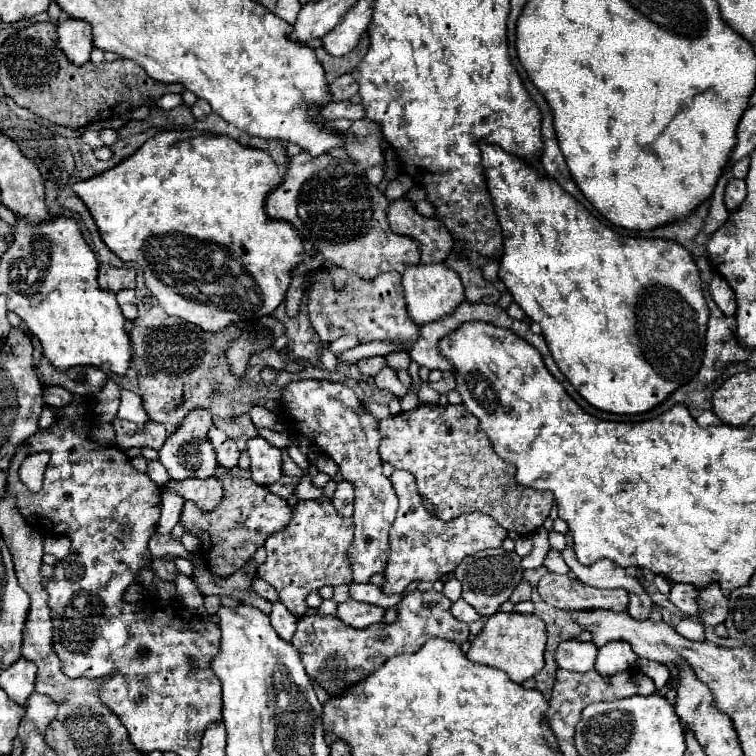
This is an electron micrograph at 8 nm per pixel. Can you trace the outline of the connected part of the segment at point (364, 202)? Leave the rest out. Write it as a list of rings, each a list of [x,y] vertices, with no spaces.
[[[300,152],[298,156],[290,158],[288,174],[284,182],[268,196],[266,200],[266,214],[276,220],[290,222],[302,238],[310,240],[314,248],[324,256],[324,266],[332,272],[334,286],[342,288],[348,274],[356,272],[362,278],[370,280],[380,272],[404,272],[408,266],[420,260],[420,242],[402,234],[394,234],[388,226],[386,218],[388,198],[366,180],[364,168],[348,164],[344,160],[336,160],[332,156],[310,156],[308,152]]]

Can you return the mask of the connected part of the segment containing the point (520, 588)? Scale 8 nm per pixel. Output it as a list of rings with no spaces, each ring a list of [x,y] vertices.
[[[522,580],[522,582],[516,586],[516,590],[512,592],[510,602],[512,602],[512,604],[518,604],[518,602],[522,602],[522,600],[530,600],[530,590],[532,590],[532,586],[530,586],[526,580]]]

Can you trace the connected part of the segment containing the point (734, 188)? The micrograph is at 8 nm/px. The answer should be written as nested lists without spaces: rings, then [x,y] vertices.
[[[732,178],[726,184],[726,192],[724,192],[726,208],[732,212],[734,208],[738,208],[738,204],[744,200],[744,196],[746,196],[746,182],[738,180],[738,178]]]

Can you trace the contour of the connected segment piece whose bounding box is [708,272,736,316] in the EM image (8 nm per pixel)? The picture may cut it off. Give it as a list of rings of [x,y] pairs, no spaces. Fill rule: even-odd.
[[[712,274],[712,280],[708,282],[708,290],[712,300],[718,304],[718,308],[726,314],[732,316],[736,312],[736,302],[734,302],[734,292],[730,290],[728,282],[720,274]]]

